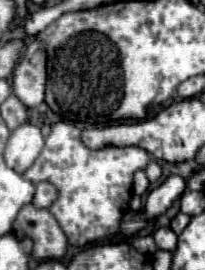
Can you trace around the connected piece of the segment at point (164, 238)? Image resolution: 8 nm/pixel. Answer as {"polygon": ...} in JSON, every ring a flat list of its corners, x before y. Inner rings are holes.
{"polygon":[[158,228,154,232,154,242,158,250,168,250,168,252,176,250,176,234,170,228]]}

